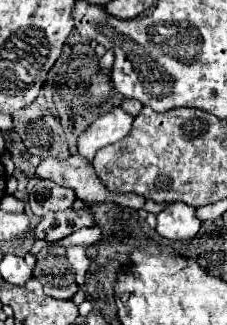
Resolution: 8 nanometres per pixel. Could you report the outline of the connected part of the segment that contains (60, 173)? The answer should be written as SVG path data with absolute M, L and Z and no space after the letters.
M78 154L70 156L68 160L44 158L44 160L38 164L38 168L36 168L36 176L38 176L38 178L50 178L50 180L54 180L56 184L60 184L60 186L64 186L64 188L74 190L74 192L76 192L76 198L82 200L86 206L92 206L92 204L116 204L116 206L124 206L124 208L132 208L132 210L146 210L146 212L150 212L150 214L154 214L154 216L158 216L158 214L166 208L166 204L156 204L156 202L146 200L146 198L142 198L142 196L138 196L138 194L132 194L132 192L120 194L120 192L108 190L108 188L104 186L104 182L96 176L96 170L94 170L92 162L86 160L84 156L78 156Z

